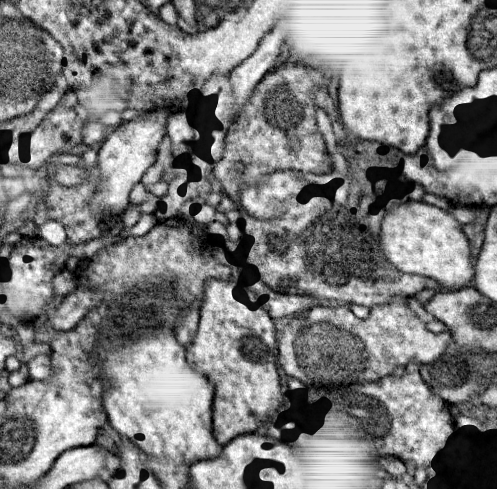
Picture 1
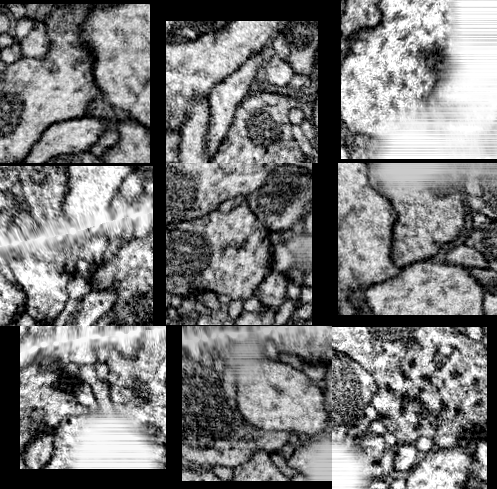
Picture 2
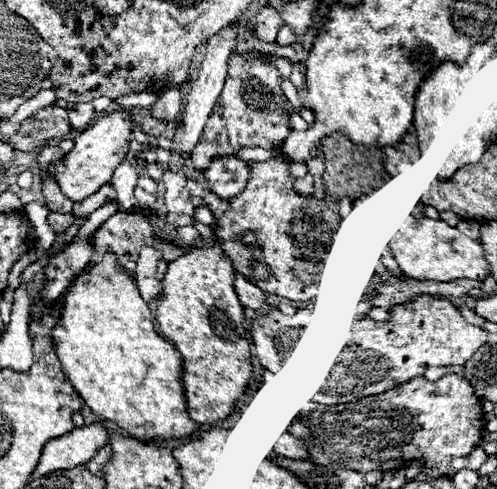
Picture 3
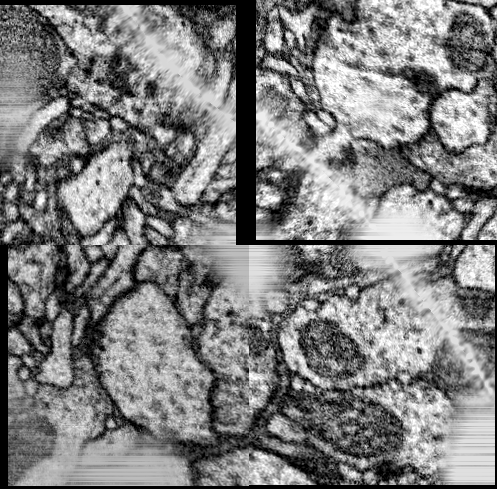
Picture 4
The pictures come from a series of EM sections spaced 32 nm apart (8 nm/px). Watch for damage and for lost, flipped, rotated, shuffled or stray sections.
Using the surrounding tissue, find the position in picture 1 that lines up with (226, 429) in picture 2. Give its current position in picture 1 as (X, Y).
(363, 267)

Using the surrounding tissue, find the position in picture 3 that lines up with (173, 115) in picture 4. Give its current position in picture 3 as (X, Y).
(157, 80)

